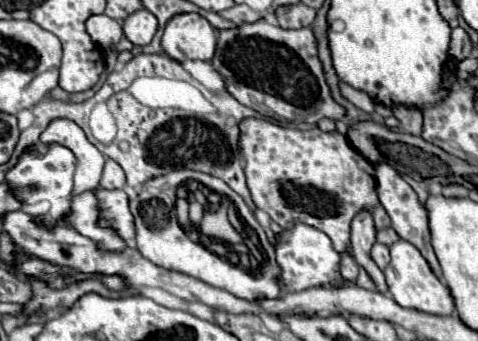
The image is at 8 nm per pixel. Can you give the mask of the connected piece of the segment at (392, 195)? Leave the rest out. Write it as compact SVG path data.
M375 165L375 179L377 179L377 193L379 193L379 201L385 207L385 211L389 213L391 221L393 221L393 229L397 231L397 235L409 243L413 243L421 255L429 261L431 269L435 271L435 275L441 279L441 267L439 261L435 257L433 245L431 245L431 233L429 233L429 213L425 213L425 205L419 201L417 193L413 191L413 187L391 167L391 165Z

